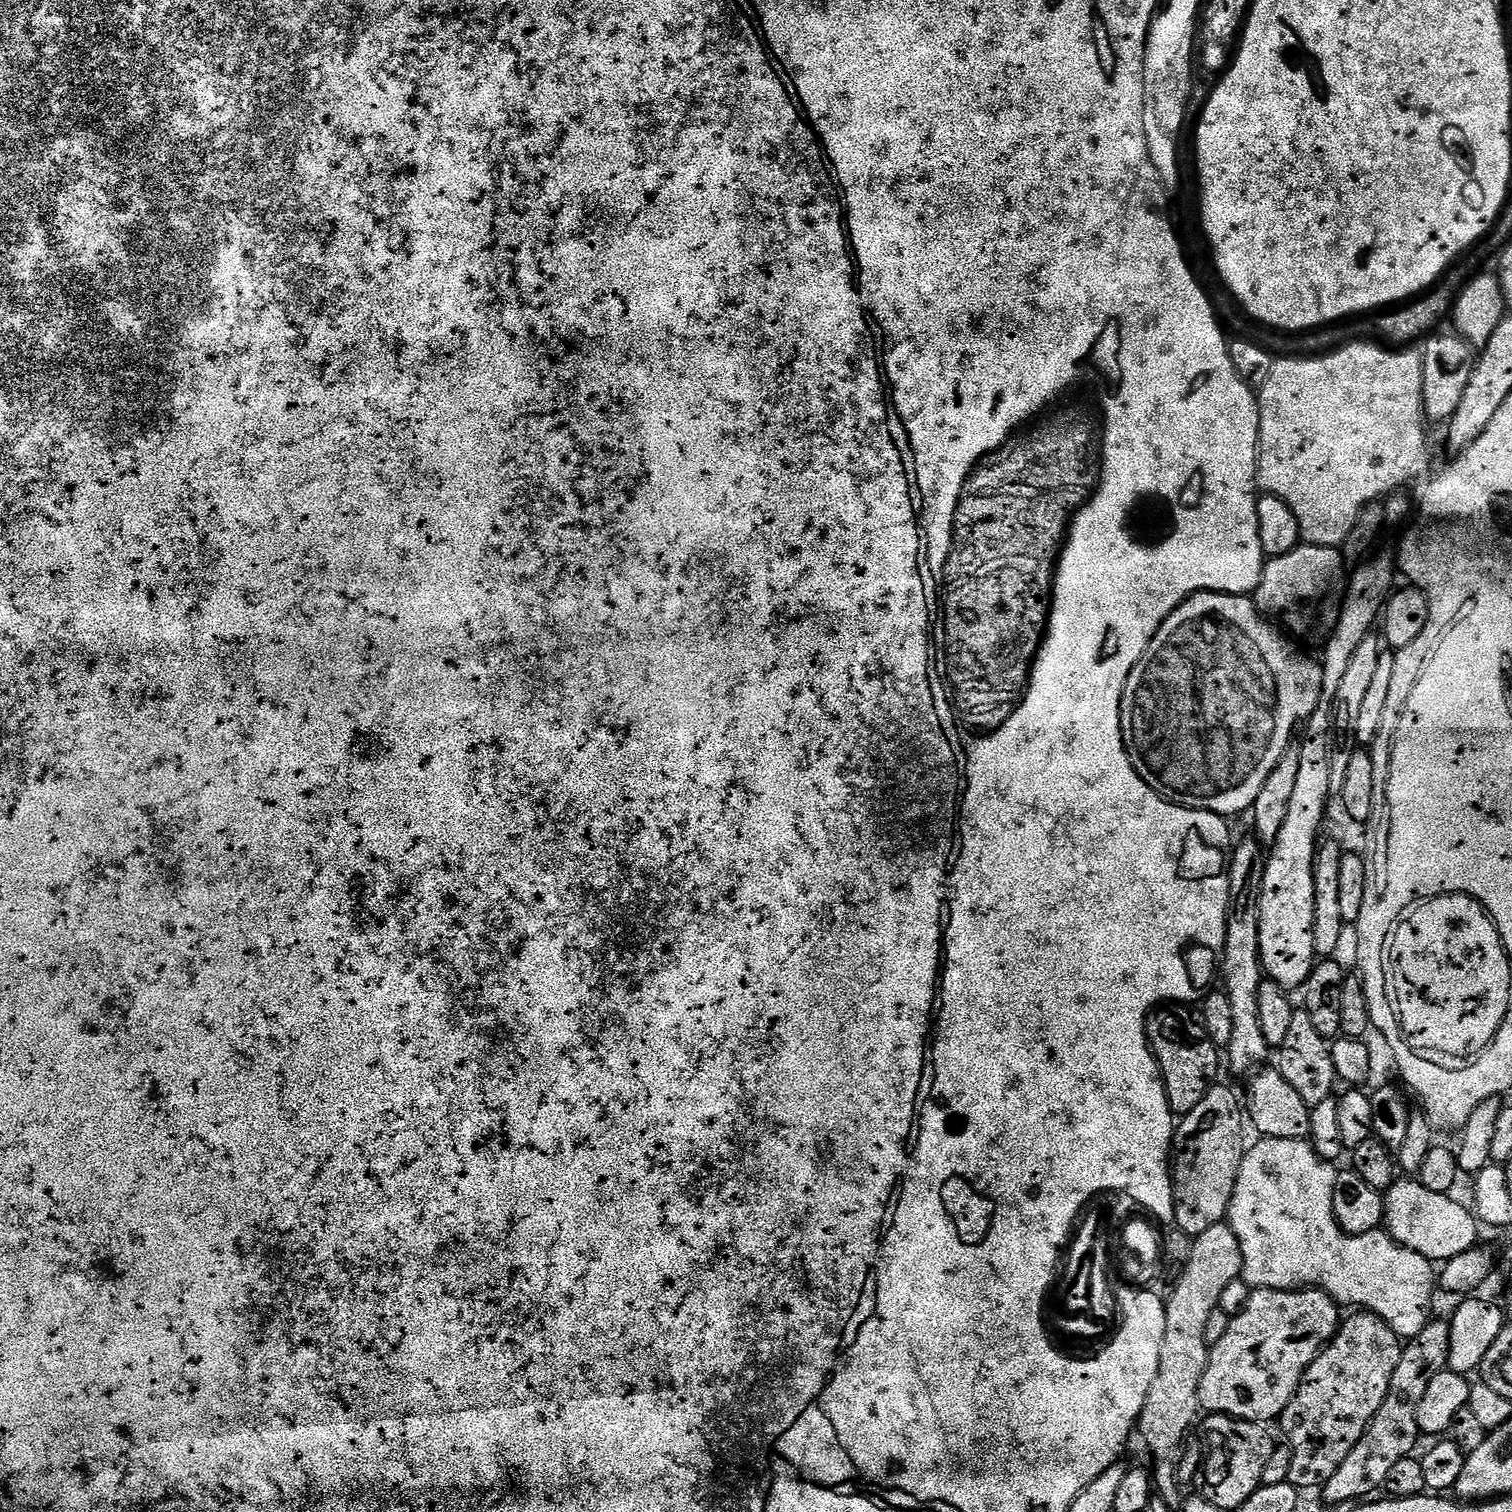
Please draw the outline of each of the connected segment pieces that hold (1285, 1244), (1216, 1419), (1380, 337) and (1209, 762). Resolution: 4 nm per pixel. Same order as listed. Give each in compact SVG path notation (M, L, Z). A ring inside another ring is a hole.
M1266 1136L1257 1141L1253 1148L1251 1145L1245 1151L1226 1217L1226 1223L1232 1227L1240 1243L1244 1263L1242 1279L1247 1282L1249 1289L1323 1288L1337 1305L1349 1304L1349 1309L1372 1312L1378 1318L1382 1318L1401 1341L1406 1342L1414 1338L1414 1334L1426 1330L1434 1316L1433 1262L1422 1254L1396 1243L1387 1231L1377 1230L1361 1236L1349 1236L1347 1232L1342 1231L1334 1218L1334 1182L1338 1171L1337 1165L1323 1160L1312 1149L1308 1140Z
M1215 1414L1205 1415L1203 1420L1202 1440L1206 1445L1206 1455L1202 1469L1202 1494L1222 1510L1239 1510L1242 1502L1246 1502L1246 1498L1250 1498L1250 1494L1254 1494L1262 1484L1262 1470L1266 1470L1274 1440L1268 1437L1264 1429L1267 1427L1254 1420L1235 1420L1232 1416Z
M1453 266L1448 269L1447 272L1444 273L1443 276L1440 277L1439 280L1436 281L1435 284L1432 285L1431 288L1395 305L1389 306L1383 310L1377 311L1375 314L1369 315L1367 317L1368 320L1365 324L1356 325L1356 322L1337 322L1331 326L1321 327L1319 330L1309 330L1303 334L1297 335L1295 337L1296 340L1296 348L1297 353L1300 354L1327 354L1343 345L1345 342L1352 342L1360 338L1372 338L1375 337L1377 341L1383 342L1388 346L1412 346L1412 344L1417 340L1417 342L1423 341L1425 337L1429 334L1437 331L1441 327L1440 324L1444 320L1444 315L1451 313L1453 311L1456 297L1460 294L1460 289L1464 287L1466 283L1466 275L1464 276L1464 272L1460 269L1460 266Z
M1196 592L1183 600L1154 634L1150 646L1134 666L1120 699L1120 729L1124 749L1128 751L1136 773L1165 800L1171 800L1174 804L1182 804L1186 808L1204 808L1207 812L1225 818L1233 818L1239 812L1247 813L1262 791L1262 786L1266 786L1270 770L1278 766L1278 758L1282 758L1282 754L1293 743L1292 731L1309 720L1324 694L1323 667L1317 661L1315 664L1306 653L1299 652L1291 642L1293 643L1275 623L1261 616L1255 599L1248 596L1227 596L1225 592Z

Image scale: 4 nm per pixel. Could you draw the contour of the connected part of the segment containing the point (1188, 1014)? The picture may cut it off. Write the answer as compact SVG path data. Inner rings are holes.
M1168 1002L1149 1012L1146 1021L1146 1040L1156 1055L1168 1105L1180 1118L1190 1114L1190 1110L1194 1110L1194 1106L1206 1098L1212 1085L1217 1083L1220 1064L1222 1068L1221 1049L1206 1034L1203 1019L1188 1008L1191 1007Z

